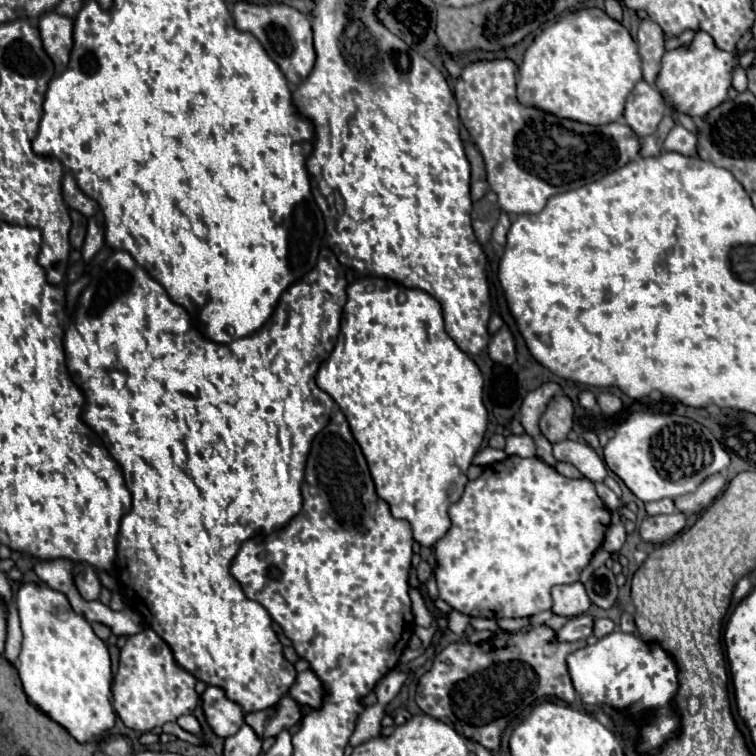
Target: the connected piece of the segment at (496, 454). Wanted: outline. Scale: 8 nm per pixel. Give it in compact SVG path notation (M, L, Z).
M486 447L484 451L480 451L476 457L474 457L473 465L492 465L492 463L498 463L498 461L504 461L508 455L502 451L502 449L492 449L492 447Z

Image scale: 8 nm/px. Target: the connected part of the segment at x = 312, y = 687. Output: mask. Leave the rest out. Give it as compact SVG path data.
M304 671L296 679L296 685L290 689L290 697L294 697L302 705L310 705L312 709L320 709L326 697L326 685L316 677L314 671Z

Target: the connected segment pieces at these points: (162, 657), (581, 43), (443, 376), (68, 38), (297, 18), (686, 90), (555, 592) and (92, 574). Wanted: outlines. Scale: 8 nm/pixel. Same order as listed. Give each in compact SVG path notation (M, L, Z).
M144 629L130 635L120 649L120 665L112 685L112 703L126 727L144 733L162 727L168 721L176 721L182 715L194 713L198 705L194 685L196 679L174 663L168 645L152 629Z
M582 9L544 29L526 49L516 77L516 97L522 105L546 111L560 119L572 119L586 125L606 125L622 119L624 101L642 79L638 47L628 29L610 19L602 9Z
M360 277L348 287L346 293L348 293L348 301L344 305L342 329L340 329L338 341L336 341L330 357L324 361L324 365L316 373L316 383L320 385L320 389L324 389L338 403L338 407L346 415L350 429L352 429L352 435L358 441L358 445L368 461L368 469L370 469L372 481L376 485L376 495L388 503L392 517L404 519L412 525L412 535L414 535L414 541L418 545L434 547L450 529L448 507L460 499L460 493L464 491L464 487L468 483L466 473L470 467L470 459L476 455L476 451L484 439L484 433L486 433L488 411L482 403L482 373L480 373L478 365L464 351L460 351L458 345L450 339L450 335L444 331L440 303L432 295L428 295L426 291L406 289L406 287L400 287L392 281L378 279L378 277Z
M52 11L52 13L46 13L40 17L38 29L42 35L44 49L52 57L58 73L64 73L64 69L68 67L72 45L74 45L74 41L72 41L74 19L58 15Z
M236 3L232 7L232 17L236 21L236 29L252 33L266 49L266 53L278 63L282 73L292 85L304 81L316 63L316 51L312 41L312 25L296 9L288 5L252 5L252 3Z
M704 31L694 35L694 41L688 49L674 49L664 53L660 73L656 77L656 89L662 95L668 111L686 113L692 119L706 117L712 109L720 107L726 101L730 81L732 81L732 65L736 57L722 49L716 49L712 37Z
M582 583L556 585L556 589L552 589L552 599L554 599L552 611L564 617L582 615L590 607L590 597L586 595L586 589Z
M86 567L86 571L78 573L76 579L74 579L74 583L76 583L76 589L80 591L80 595L86 601L96 601L98 599L102 585L100 585L98 575L96 575L96 571L92 567Z

